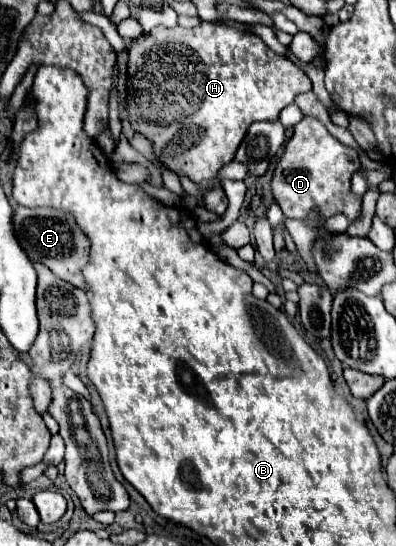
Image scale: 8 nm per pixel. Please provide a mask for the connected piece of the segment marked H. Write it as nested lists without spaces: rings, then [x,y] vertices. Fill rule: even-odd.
[[[202,21],[200,25],[196,27],[154,27],[152,31],[148,33],[142,33],[138,39],[132,41],[132,45],[126,49],[128,51],[128,63],[126,63],[126,109],[128,109],[128,121],[132,125],[132,129],[140,135],[144,135],[150,143],[152,143],[152,153],[154,153],[154,159],[158,159],[166,169],[174,171],[176,175],[186,175],[190,181],[194,183],[200,183],[200,185],[206,185],[208,181],[212,181],[218,171],[230,163],[236,155],[236,149],[240,145],[240,141],[244,139],[248,127],[254,123],[254,121],[274,121],[278,119],[280,111],[290,105],[300,93],[306,93],[312,89],[312,81],[308,79],[308,75],[304,71],[300,71],[298,67],[294,67],[294,63],[290,63],[286,57],[274,53],[258,35],[250,35],[250,33],[244,33],[236,27],[230,27],[230,25],[216,25],[216,23],[210,23],[210,21]]]

